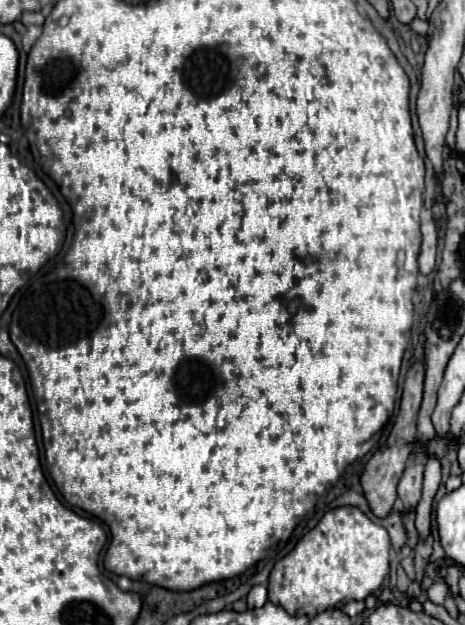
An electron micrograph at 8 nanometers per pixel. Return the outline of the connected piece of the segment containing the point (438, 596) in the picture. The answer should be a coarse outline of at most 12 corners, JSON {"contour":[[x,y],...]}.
{"contour":[[434,583],[428,589],[428,599],[442,605],[448,595],[446,583]]}

